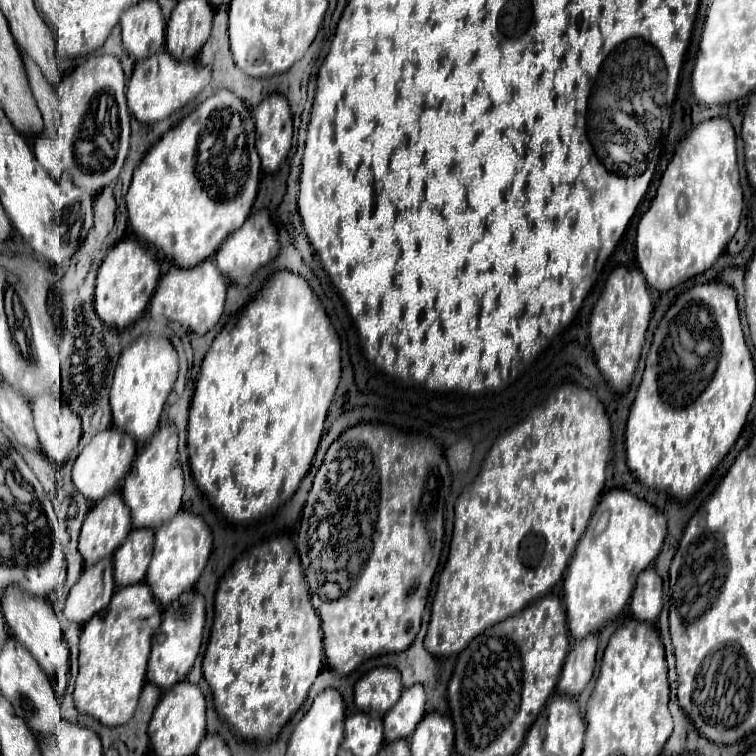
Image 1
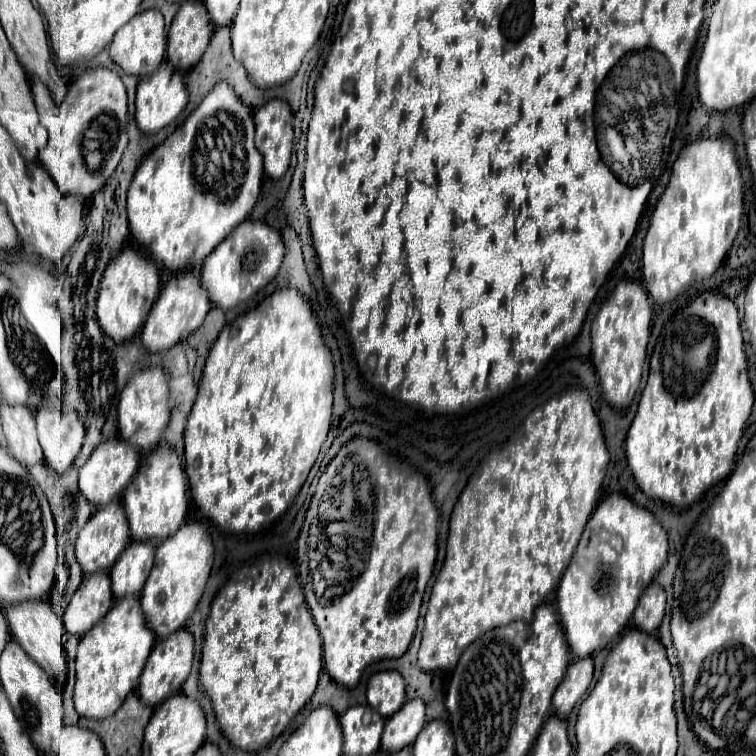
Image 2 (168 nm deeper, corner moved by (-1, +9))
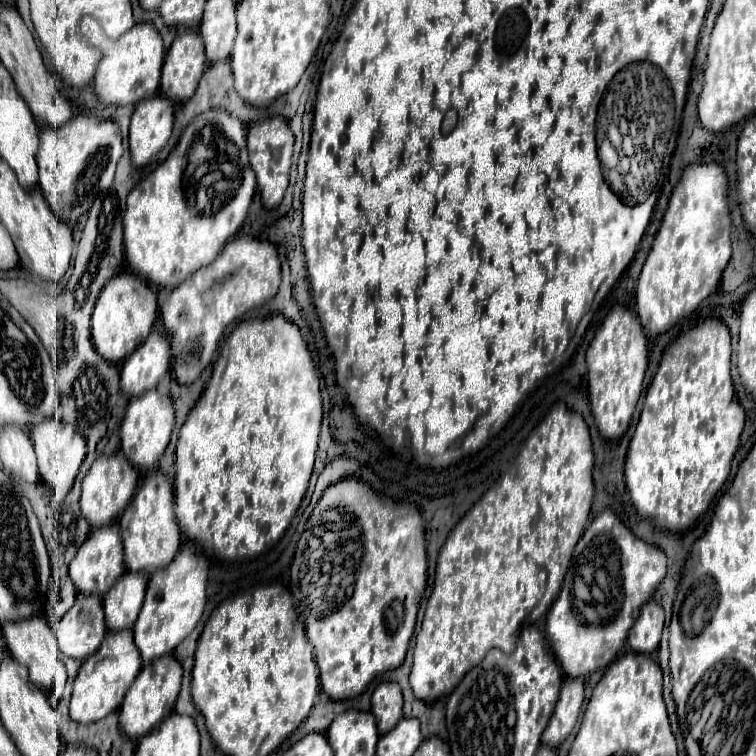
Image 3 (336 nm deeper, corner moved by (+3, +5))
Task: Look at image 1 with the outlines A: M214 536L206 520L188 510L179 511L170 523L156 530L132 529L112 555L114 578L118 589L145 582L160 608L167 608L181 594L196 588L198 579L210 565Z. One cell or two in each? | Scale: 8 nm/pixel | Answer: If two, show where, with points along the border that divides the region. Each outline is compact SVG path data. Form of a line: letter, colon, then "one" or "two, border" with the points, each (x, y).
A: two, border (154, 530), (151, 557), (144, 574), (144, 581)

